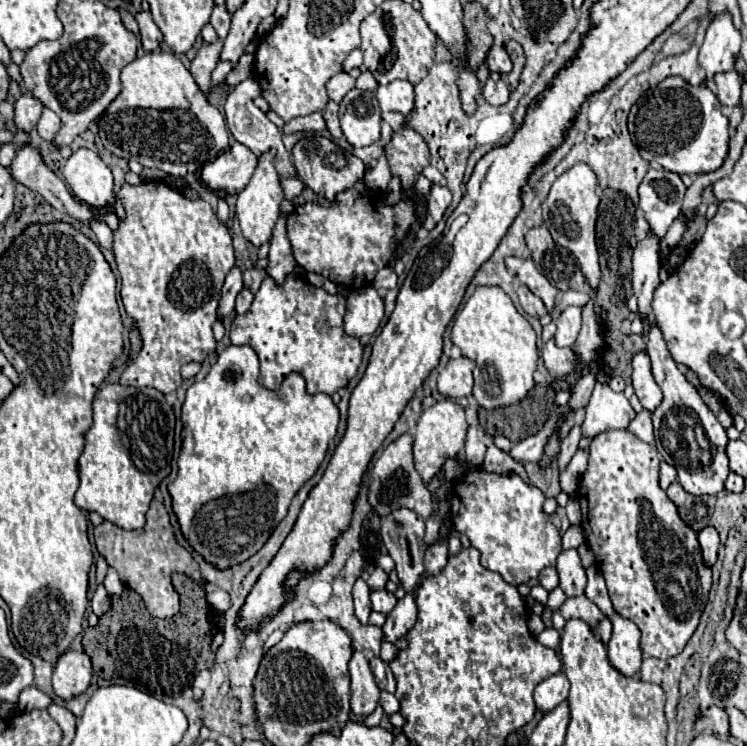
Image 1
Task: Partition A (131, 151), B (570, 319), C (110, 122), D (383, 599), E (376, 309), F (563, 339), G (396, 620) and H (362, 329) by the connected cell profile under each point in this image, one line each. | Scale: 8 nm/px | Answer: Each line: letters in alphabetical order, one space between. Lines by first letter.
A C
B F
D
E H
G

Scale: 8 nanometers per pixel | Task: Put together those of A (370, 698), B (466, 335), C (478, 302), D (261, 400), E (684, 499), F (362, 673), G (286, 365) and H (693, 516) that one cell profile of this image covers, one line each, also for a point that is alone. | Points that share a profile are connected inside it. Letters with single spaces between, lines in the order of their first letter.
A F
B C
D
E H
G

